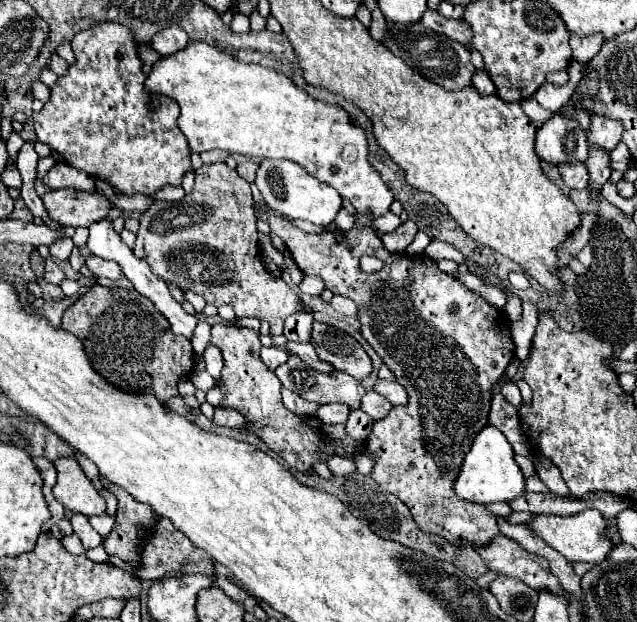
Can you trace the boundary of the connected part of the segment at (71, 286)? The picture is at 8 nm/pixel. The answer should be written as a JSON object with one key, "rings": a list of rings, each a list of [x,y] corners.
{"rings":[[[82,277],[80,280],[74,281],[74,279],[64,279],[62,283],[60,283],[60,287],[62,287],[62,291],[64,291],[64,295],[76,295],[80,288],[84,287],[84,285],[94,286],[97,284],[97,277],[86,278]]]}

